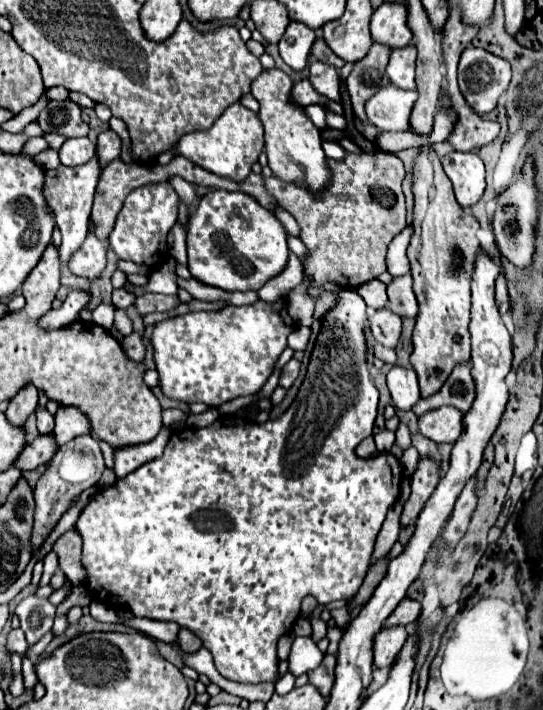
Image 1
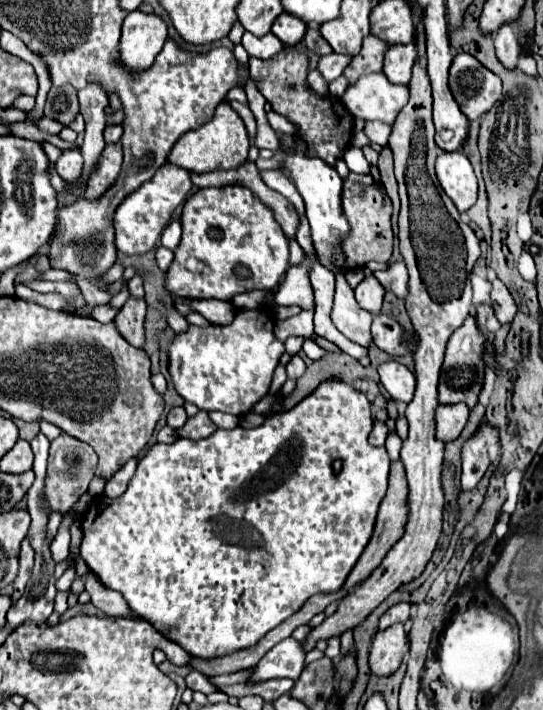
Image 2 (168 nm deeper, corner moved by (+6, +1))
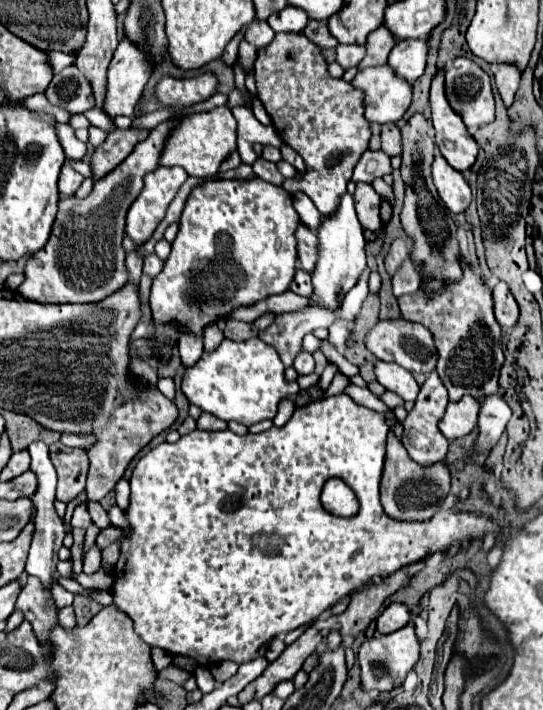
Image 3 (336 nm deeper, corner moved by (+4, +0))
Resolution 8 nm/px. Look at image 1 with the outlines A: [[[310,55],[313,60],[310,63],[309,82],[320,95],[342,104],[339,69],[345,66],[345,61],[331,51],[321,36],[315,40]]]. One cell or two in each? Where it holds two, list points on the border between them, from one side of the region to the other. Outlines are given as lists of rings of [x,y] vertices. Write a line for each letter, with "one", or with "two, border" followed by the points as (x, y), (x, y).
A: two, border (313, 59), (316, 58), (338, 69)

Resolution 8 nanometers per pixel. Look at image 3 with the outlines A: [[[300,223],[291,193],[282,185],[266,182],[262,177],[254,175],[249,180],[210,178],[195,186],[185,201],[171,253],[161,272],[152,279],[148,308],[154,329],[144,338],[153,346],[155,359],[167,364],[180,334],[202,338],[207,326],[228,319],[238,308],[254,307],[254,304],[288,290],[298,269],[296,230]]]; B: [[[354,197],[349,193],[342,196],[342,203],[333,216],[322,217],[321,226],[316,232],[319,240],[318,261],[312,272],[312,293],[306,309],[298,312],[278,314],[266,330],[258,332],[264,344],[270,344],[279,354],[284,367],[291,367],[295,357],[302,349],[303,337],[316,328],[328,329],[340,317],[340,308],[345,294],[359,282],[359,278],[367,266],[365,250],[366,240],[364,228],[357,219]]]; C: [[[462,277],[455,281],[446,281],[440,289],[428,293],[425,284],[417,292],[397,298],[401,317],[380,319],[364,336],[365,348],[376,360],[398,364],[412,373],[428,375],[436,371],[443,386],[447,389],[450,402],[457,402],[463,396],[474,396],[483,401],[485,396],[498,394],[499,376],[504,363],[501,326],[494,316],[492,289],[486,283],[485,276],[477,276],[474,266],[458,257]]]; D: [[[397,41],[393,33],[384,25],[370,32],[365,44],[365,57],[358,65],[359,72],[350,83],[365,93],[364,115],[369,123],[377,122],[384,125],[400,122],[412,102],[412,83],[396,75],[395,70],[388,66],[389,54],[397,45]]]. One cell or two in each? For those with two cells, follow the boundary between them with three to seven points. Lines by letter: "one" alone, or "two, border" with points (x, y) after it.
A: one
B: two, border (309, 306), (328, 310), (339, 309)
C: two, border (401, 317), (422, 323), (431, 333), (437, 353), (436, 370)
D: two, border (387, 64), (367, 66), (359, 69)

